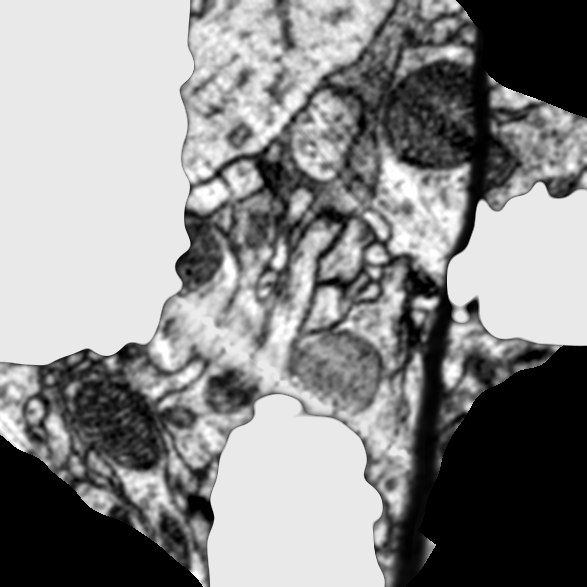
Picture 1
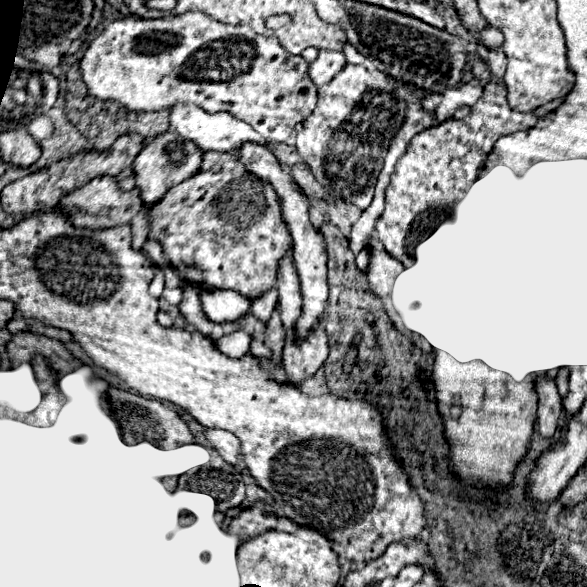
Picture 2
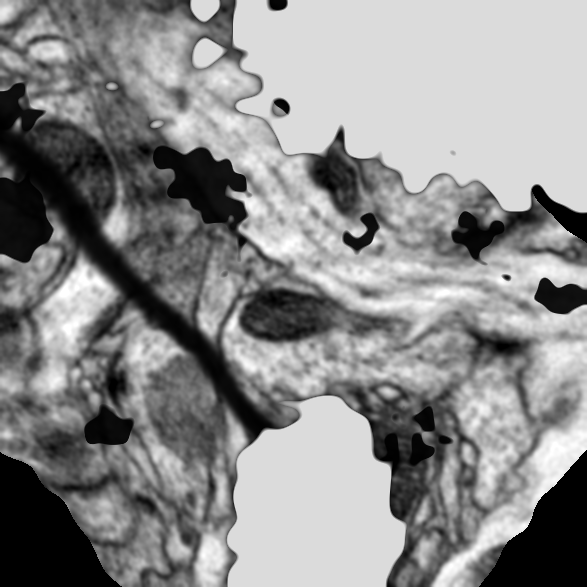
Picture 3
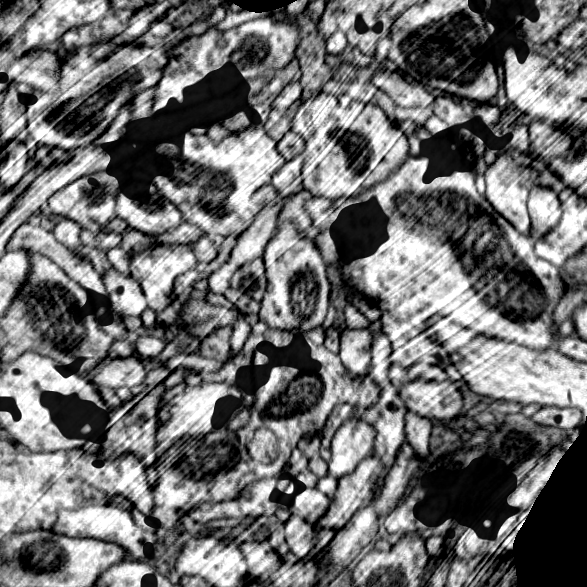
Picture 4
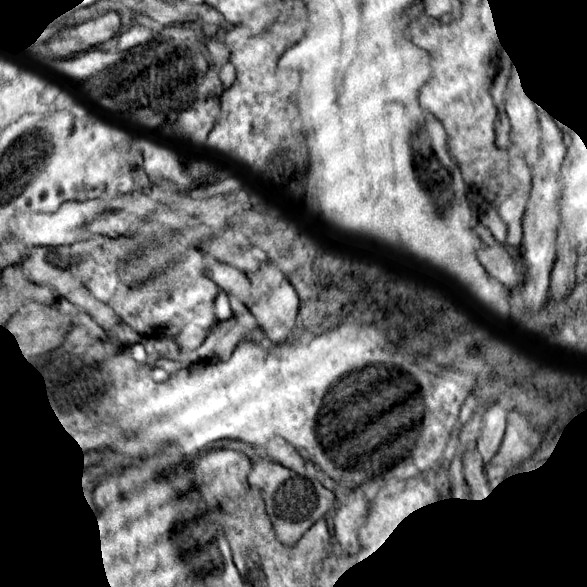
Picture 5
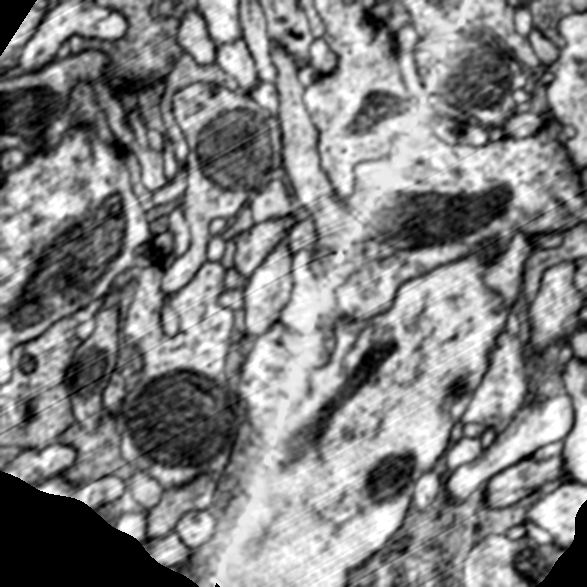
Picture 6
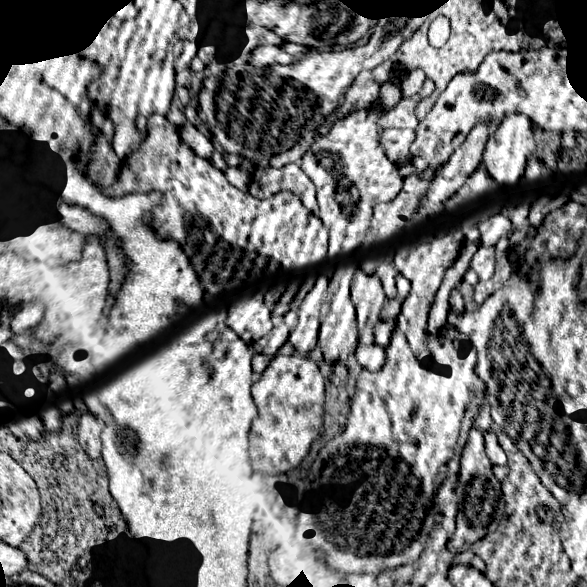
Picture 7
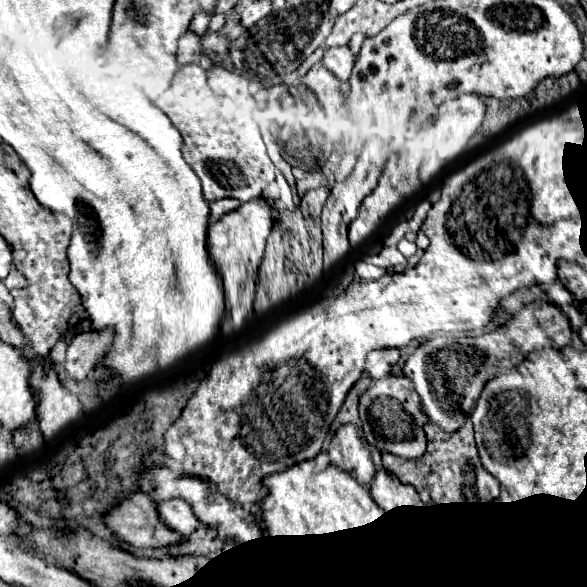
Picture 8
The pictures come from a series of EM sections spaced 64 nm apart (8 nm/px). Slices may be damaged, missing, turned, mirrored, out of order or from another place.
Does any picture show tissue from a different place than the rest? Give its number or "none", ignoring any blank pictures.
4

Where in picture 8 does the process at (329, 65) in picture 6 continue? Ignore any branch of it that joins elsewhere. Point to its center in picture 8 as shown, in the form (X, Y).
(341, 61)

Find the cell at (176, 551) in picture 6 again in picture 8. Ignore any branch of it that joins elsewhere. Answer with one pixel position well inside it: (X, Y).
(135, 523)

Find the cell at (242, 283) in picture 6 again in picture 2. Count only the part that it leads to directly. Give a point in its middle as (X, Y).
(235, 347)

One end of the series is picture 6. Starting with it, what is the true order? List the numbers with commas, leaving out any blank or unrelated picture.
6, 7, 1, 3, 5, 2, 8

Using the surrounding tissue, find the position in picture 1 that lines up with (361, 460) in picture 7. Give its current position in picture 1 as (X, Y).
(414, 142)

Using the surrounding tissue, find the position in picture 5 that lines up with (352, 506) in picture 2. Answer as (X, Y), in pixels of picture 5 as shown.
(406, 416)

